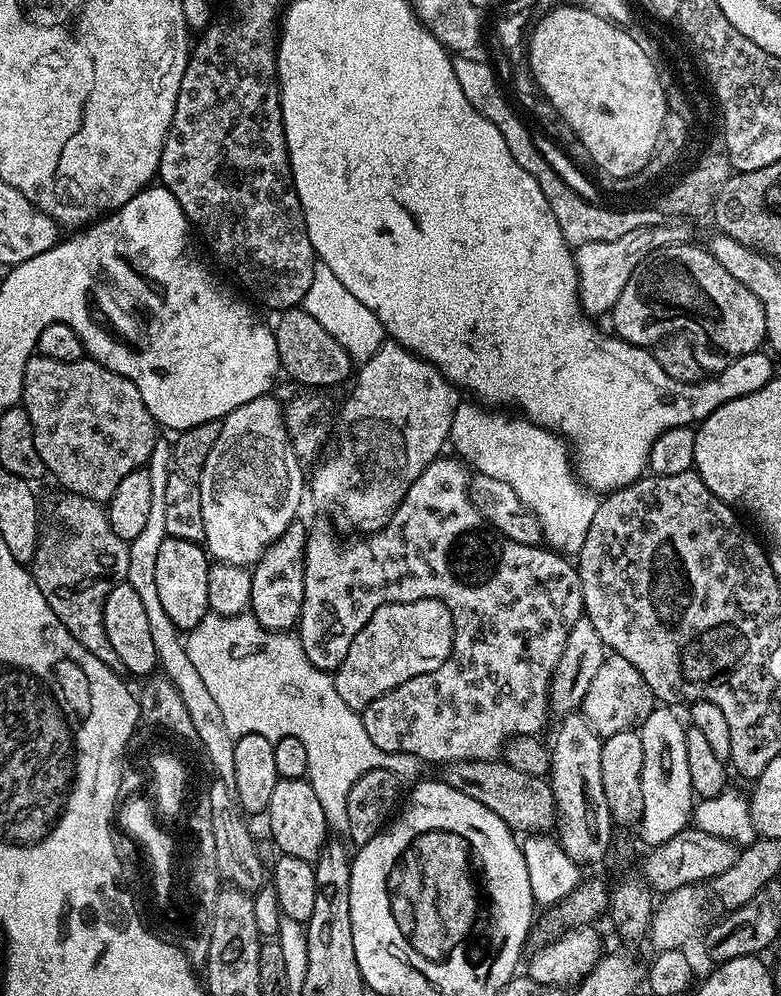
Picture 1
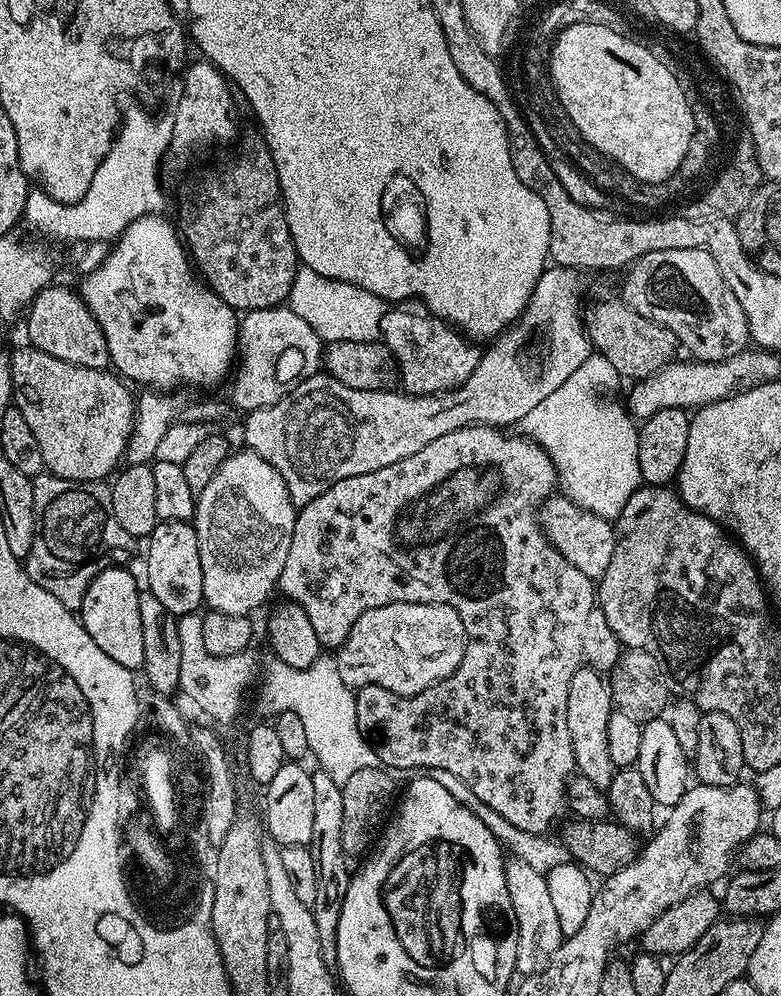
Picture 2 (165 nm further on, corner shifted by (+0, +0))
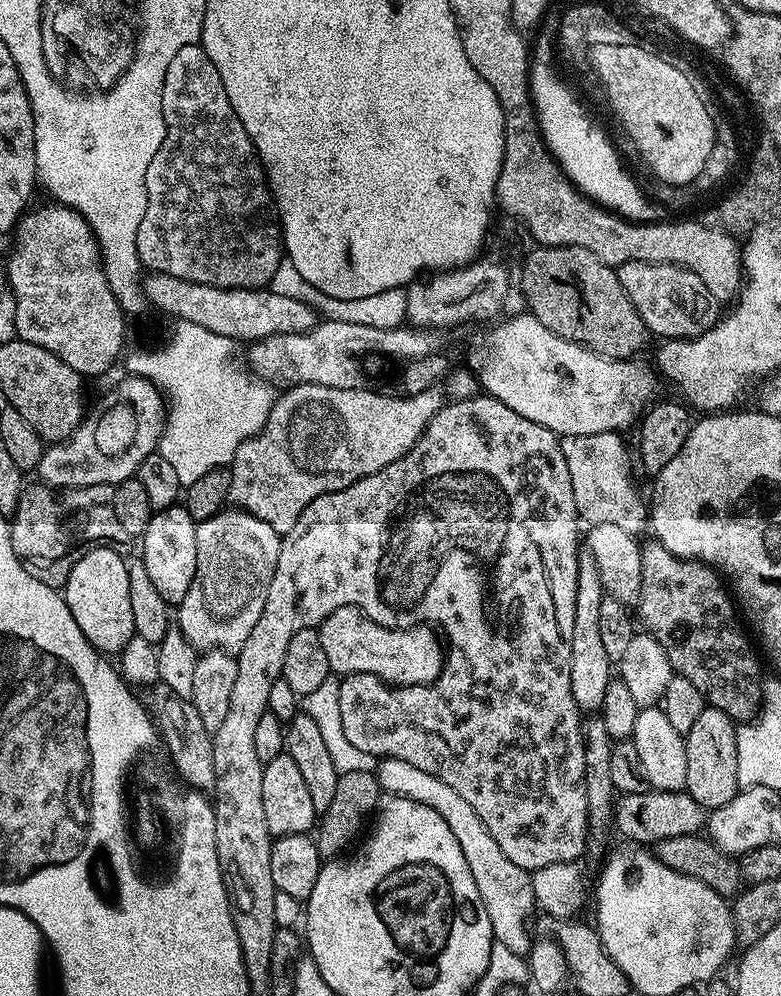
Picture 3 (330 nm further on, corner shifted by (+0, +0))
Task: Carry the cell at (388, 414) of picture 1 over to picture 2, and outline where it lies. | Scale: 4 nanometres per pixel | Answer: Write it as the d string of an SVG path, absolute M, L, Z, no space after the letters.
M404 306L393 308L396 308L393 312L385 311L380 323L382 343L391 350L400 367L402 388L407 395L434 396L437 392L449 392L474 374L482 352L463 332L423 311L407 312Z

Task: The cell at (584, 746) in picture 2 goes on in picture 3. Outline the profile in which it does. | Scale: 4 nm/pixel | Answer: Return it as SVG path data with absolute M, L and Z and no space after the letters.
M581 551L578 558L578 594L574 598L574 638L570 638L570 690L577 708L588 714L595 713L602 706L606 686L614 676L614 662L606 654L598 630L605 594L598 562L594 562L591 552Z

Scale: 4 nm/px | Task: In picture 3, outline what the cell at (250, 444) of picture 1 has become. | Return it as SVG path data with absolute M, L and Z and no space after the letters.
M221 510L196 526L198 562L194 582L178 606L182 634L197 650L238 650L266 606L270 578L278 566L281 533L243 510Z

